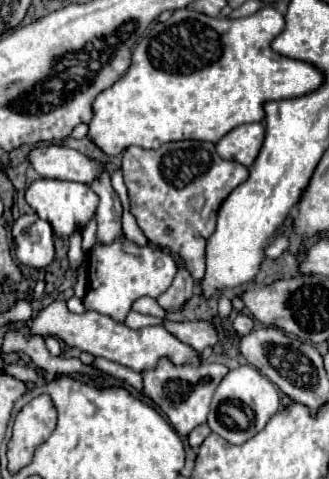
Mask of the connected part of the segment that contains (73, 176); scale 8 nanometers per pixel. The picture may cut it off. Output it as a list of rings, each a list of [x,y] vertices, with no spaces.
[[[38,145],[30,151],[28,159],[32,167],[46,179],[92,183],[104,171],[102,163],[92,161],[82,153],[60,145]]]

